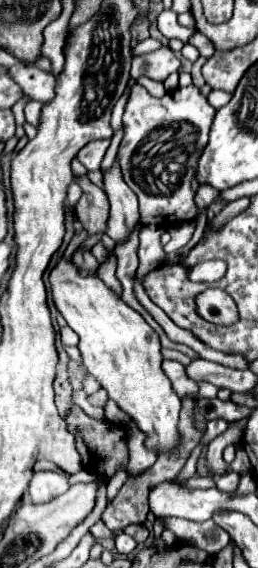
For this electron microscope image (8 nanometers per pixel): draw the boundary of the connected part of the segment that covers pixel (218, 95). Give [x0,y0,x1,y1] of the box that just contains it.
[207,90,232,110]

